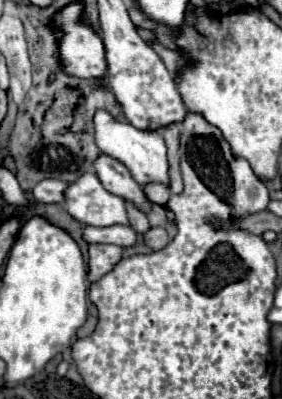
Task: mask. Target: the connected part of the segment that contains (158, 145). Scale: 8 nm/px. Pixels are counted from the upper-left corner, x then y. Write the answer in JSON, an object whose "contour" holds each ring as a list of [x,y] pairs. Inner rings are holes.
{"contour":[[[97,110],[95,116],[93,116],[93,124],[95,124],[95,144],[99,146],[99,150],[103,154],[119,160],[121,164],[125,164],[137,184],[141,184],[141,186],[149,184],[149,182],[169,184],[167,154],[165,154],[167,148],[165,148],[161,132],[157,132],[157,130],[139,130],[133,124],[125,122],[125,120],[117,120],[107,110]]]}

